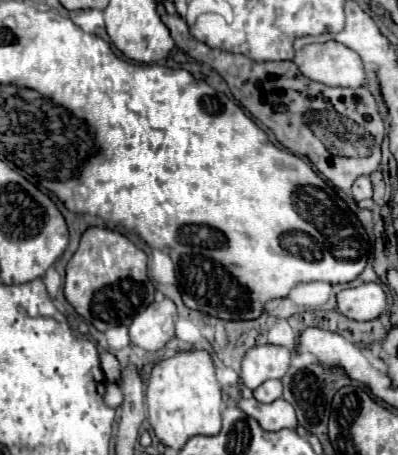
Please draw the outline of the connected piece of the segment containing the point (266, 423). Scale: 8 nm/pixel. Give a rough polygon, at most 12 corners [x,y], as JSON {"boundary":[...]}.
{"boundary":[[241,398],[237,406],[265,430],[295,428],[283,398],[263,404]]}

